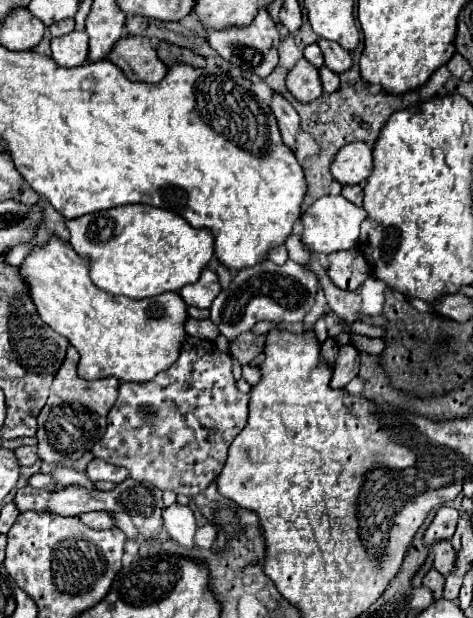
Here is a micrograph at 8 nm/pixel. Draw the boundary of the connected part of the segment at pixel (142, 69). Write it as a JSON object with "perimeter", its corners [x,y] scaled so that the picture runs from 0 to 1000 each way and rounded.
{"perimeter":[[[304,58],[254,61],[224,97],[249,104],[279,133],[338,133],[351,120],[351,107],[334,97],[330,81]]]}

